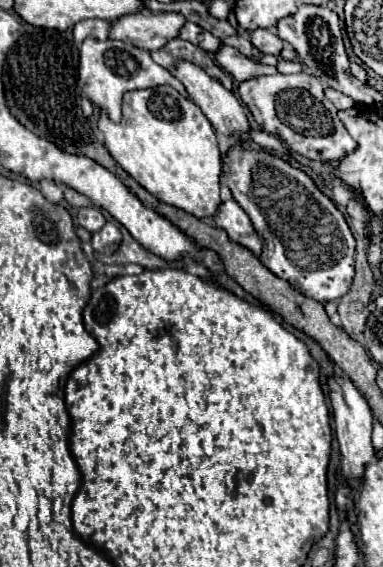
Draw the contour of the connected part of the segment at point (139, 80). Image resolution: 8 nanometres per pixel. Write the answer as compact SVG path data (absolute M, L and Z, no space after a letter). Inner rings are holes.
M94 38L84 40L80 48L80 68L78 68L78 84L82 86L84 94L96 104L100 110L104 110L110 120L118 122L122 118L120 106L122 106L122 96L130 90L140 90L140 88L156 88L162 84L168 84L176 88L182 96L186 96L186 88L182 82L166 68L158 66L148 50L136 48L132 44L120 42L120 40L104 40L98 42Z

